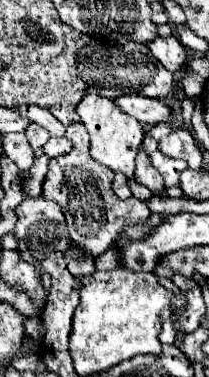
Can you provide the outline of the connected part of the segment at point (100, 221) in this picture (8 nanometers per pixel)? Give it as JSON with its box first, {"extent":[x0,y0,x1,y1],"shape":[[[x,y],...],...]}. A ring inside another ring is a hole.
{"extent":[43,123,151,257],"shape":[[[81,123],[66,127],[65,137],[72,143],[71,153],[53,157],[49,161],[49,173],[45,177],[43,197],[59,203],[59,207],[65,215],[65,221],[67,221],[69,237],[77,245],[81,245],[89,255],[97,257],[113,245],[113,241],[119,237],[117,233],[121,233],[121,229],[127,229],[129,225],[145,221],[145,217],[149,217],[151,211],[139,199],[131,197],[127,201],[121,201],[111,191],[111,181],[113,181],[115,173],[91,159],[89,135]]]}

